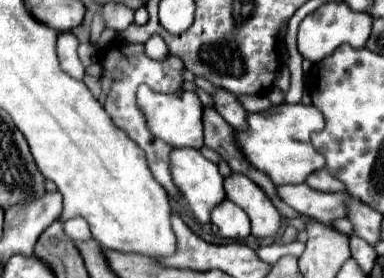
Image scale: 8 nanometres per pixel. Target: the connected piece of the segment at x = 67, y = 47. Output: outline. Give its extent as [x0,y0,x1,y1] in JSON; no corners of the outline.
[58,33,84,79]

